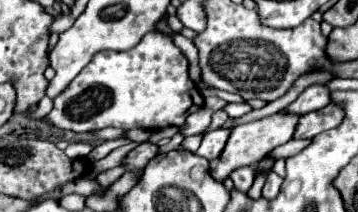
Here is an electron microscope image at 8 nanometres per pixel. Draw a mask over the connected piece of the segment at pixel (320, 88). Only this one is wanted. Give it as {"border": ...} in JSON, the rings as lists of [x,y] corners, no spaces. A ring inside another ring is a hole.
{"border":[[[312,85],[308,87],[294,103],[290,103],[280,113],[292,113],[292,115],[306,115],[312,111],[318,111],[330,103],[330,91],[326,85]]]}

